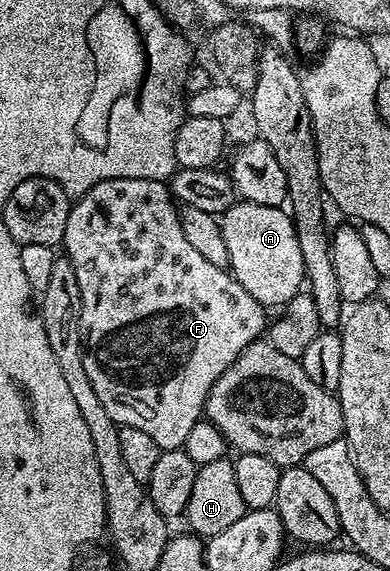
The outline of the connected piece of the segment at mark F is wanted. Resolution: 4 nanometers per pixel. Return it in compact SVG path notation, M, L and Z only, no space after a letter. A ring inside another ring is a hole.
M109 179L97 183L88 193L83 194L71 206L71 214L69 215L69 223L65 227L65 235L63 236L62 248L65 255L73 263L73 271L77 271L77 287L79 288L79 334L83 340L83 366L85 367L85 375L89 375L89 383L93 383L93 391L97 391L97 399L101 399L101 404L105 406L105 411L109 411L109 415L115 420L116 425L122 427L137 427L137 431L145 431L145 435L149 435L153 439L153 443L157 443L157 447L162 450L182 449L189 430L192 429L193 423L197 423L205 413L207 404L207 396L213 387L213 383L217 383L217 379L221 379L221 375L231 366L237 359L237 355L241 355L241 351L245 347L249 347L249 343L260 340L264 336L265 330L269 325L269 317L266 317L265 306L257 303L257 299L253 299L253 295L249 295L249 291L245 291L245 287L241 287L241 283L237 283L227 269L221 267L213 267L213 263L208 263L198 251L189 243L189 239L185 239L185 231L181 231L181 219L179 218L179 209L174 197L171 196L171 190L162 181L154 181L153 179Z

